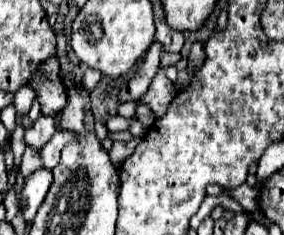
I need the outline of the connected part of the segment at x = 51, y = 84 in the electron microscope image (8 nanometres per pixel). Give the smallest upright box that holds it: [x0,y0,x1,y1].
[29,57,67,115]

